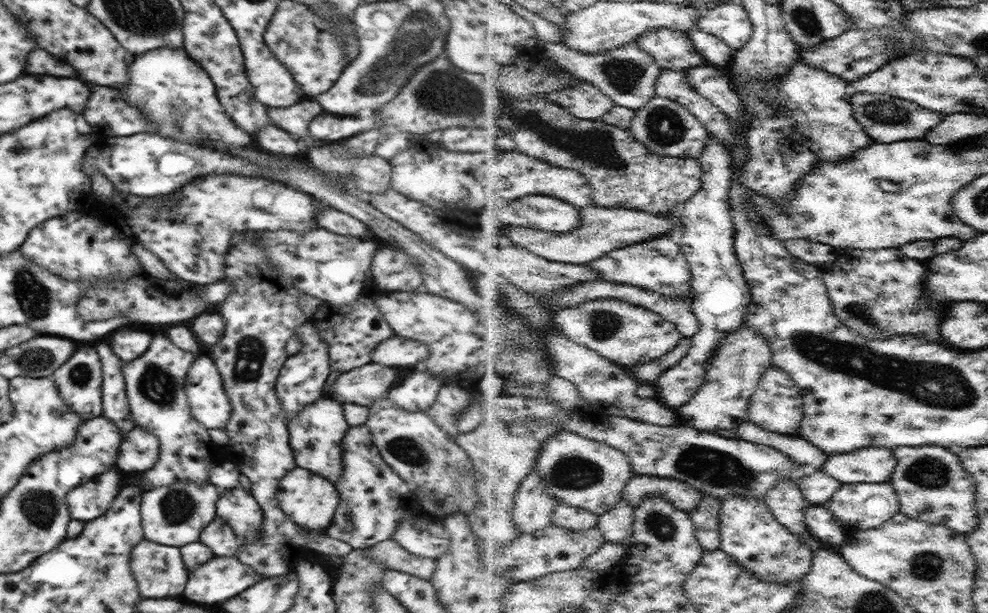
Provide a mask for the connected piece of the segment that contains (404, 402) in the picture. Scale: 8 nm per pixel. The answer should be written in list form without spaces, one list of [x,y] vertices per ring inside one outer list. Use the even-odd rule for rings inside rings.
[[[412,372],[403,376],[398,386],[390,389],[386,396],[404,410],[424,412],[435,403],[438,391],[445,383],[430,372]]]

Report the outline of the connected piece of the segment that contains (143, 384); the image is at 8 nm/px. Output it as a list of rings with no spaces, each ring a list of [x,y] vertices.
[[[158,334],[152,338],[150,348],[142,354],[142,358],[123,361],[126,394],[135,426],[154,434],[160,441],[156,464],[141,473],[143,492],[174,483],[208,483],[211,466],[220,464],[225,458],[207,428],[191,415],[185,393],[186,374],[197,355],[178,348],[169,338]]]

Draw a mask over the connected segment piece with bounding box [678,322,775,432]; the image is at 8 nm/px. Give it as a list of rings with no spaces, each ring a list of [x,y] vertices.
[[[747,322],[738,332],[721,342],[706,367],[707,382],[687,405],[678,410],[681,422],[710,432],[734,430],[747,424],[751,420],[752,399],[764,375],[775,366],[773,361],[771,342]]]

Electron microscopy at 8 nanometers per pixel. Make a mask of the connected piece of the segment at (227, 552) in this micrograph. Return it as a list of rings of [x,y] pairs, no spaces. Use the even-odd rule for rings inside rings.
[[[222,517],[216,518],[203,528],[199,541],[205,544],[215,556],[237,556],[240,541],[236,538],[234,530],[223,521]]]

